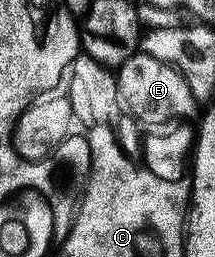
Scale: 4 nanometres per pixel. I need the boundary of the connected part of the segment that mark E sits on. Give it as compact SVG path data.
M144 51L135 53L132 58L128 58L123 64L119 65L116 72L116 87L125 109L135 120L143 125L150 125L150 128L163 127L166 122L178 122L181 120L190 120L194 114L197 115L198 102L192 98L192 92L188 89L188 84L175 68L168 66L159 59L152 58Z

